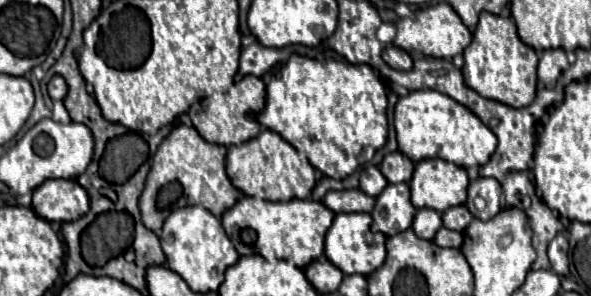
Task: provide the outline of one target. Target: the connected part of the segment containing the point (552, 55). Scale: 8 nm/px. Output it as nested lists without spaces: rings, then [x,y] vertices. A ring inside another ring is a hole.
[[[551,48],[551,50],[545,50],[539,58],[539,68],[537,68],[537,74],[539,74],[539,80],[547,86],[547,88],[553,88],[559,74],[563,70],[569,68],[569,60],[567,60],[567,54],[563,48]]]

